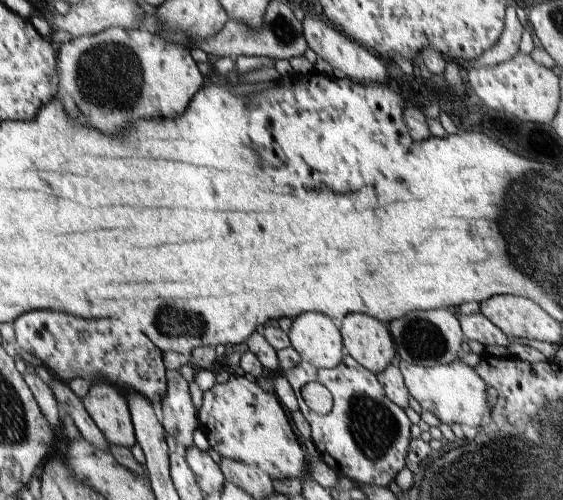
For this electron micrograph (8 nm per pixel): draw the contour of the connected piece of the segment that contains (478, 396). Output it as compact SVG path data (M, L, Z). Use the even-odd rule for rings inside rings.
M457 359L449 365L425 367L401 361L398 368L403 374L409 395L421 405L423 410L431 412L441 423L466 424L477 428L490 424L492 408L487 396L487 384L469 364Z

